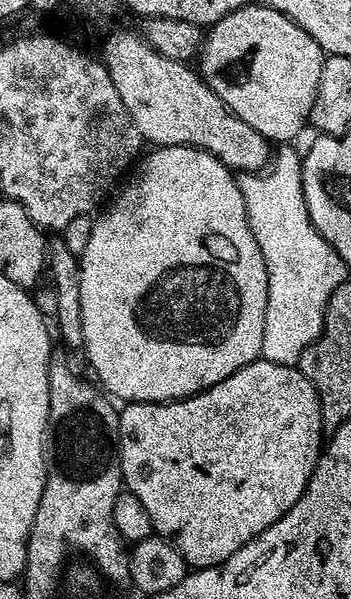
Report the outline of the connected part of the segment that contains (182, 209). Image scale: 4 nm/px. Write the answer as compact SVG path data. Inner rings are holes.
M159 147L151 152L146 160L143 158L137 164L139 167L134 180L115 197L114 204L94 219L84 253L78 260L80 326L84 329L81 350L86 351L86 359L94 370L93 378L100 384L101 390L126 403L168 403L186 399L224 381L224 377L232 377L232 373L244 365L253 363L262 353L264 313L268 305L268 273L260 245L256 245L256 237L252 237L252 229L248 225L244 197L240 197L235 172L216 157L195 147Z

